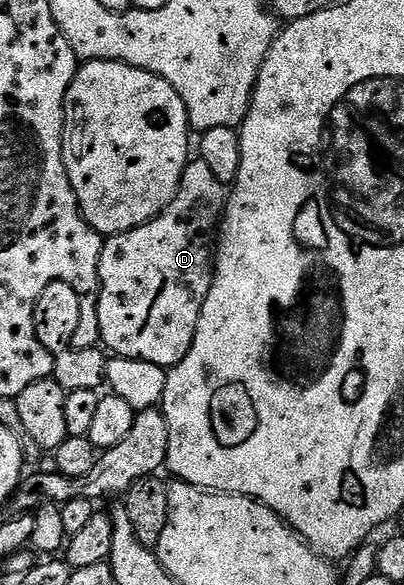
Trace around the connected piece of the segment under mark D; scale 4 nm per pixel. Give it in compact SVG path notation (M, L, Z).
M191 160L185 166L176 198L158 218L104 239L99 256L99 332L106 351L118 358L147 360L147 364L166 368L178 366L183 356L191 352L195 328L213 283L215 235L223 221L226 201L226 183L215 180L205 162Z

